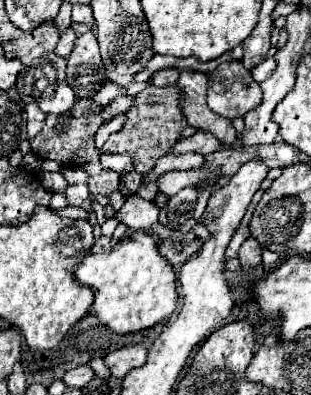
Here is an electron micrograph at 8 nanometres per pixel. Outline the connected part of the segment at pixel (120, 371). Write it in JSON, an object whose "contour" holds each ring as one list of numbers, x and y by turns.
{"contour":[[125,345,117,351,105,355,105,365,109,367,113,377,123,379,131,369,141,367,147,361,147,349,143,345]]}

